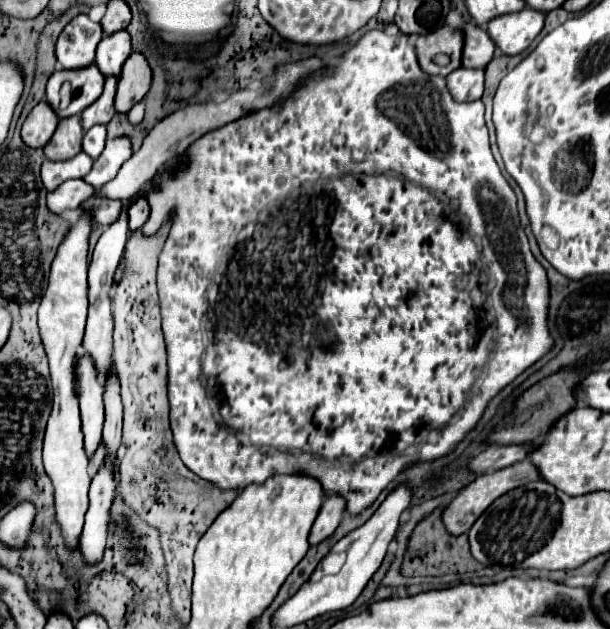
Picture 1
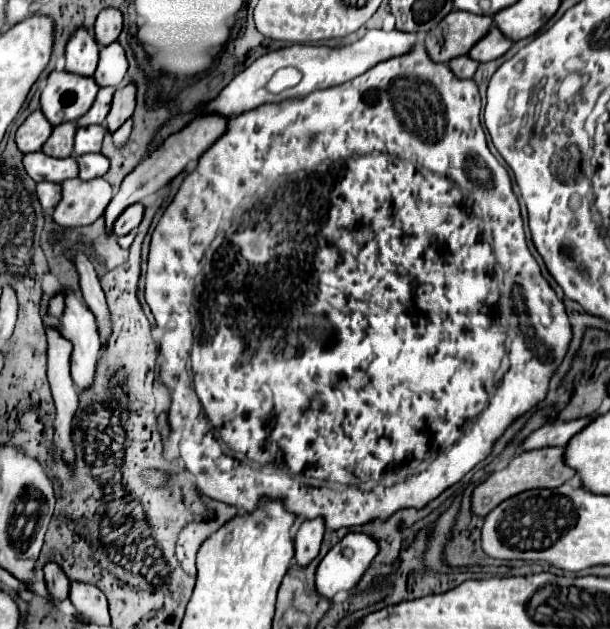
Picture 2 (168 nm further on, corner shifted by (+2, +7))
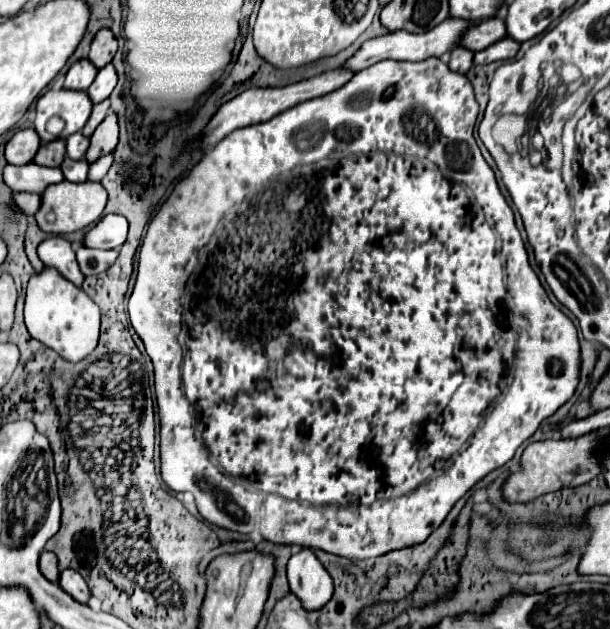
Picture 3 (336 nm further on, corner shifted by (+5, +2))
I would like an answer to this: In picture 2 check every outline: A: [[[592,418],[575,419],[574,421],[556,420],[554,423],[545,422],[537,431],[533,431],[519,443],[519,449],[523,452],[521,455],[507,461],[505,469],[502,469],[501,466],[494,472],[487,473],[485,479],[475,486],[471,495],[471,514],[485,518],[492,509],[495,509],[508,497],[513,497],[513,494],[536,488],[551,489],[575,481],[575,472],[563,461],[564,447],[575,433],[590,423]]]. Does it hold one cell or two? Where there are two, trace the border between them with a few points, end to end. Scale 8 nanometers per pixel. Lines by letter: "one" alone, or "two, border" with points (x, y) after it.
A: two, border (563, 447), (543, 446), (523, 452)

